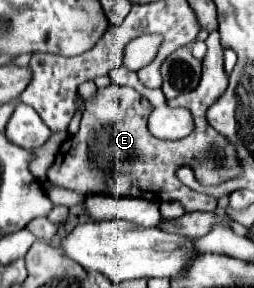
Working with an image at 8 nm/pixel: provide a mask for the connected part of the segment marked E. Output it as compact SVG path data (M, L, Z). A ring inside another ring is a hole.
M211 32L207 38L207 56L203 58L203 76L199 86L193 92L187 92L187 96L177 96L171 100L171 106L183 106L189 108L195 120L195 130L181 140L175 142L167 142L167 140L159 140L153 138L147 130L147 116L151 112L151 104L147 100L143 100L143 96L139 96L133 88L127 86L109 86L109 88L99 88L97 96L87 104L87 110L81 118L81 128L75 136L69 136L69 140L65 140L65 144L61 144L57 158L53 162L53 166L47 172L47 178L51 182L51 186L59 186L59 188L67 188L67 190L75 190L79 194L113 194L113 196L133 196L133 198L145 198L151 202L165 202L165 200L177 200L183 204L183 208L187 212L195 212L195 210L215 210L215 198L207 196L199 192L193 192L191 188L187 188L185 184L181 184L175 178L175 170L181 164L193 164L193 166L205 166L205 170L209 170L207 166L213 166L211 154L207 154L209 148L217 148L219 152L225 152L227 158L227 170L229 174L235 170L235 152L233 148L225 142L225 138L221 134L217 134L211 124L207 122L207 110L211 108L213 100L217 100L225 88L227 88L227 74L223 70L223 46L219 44L219 32Z

